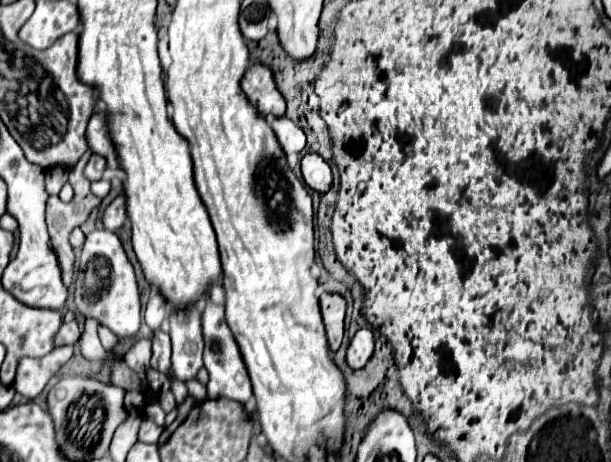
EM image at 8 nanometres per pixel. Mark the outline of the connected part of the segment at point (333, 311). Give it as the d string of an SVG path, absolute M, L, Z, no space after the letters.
M321 294L319 298L321 304L321 316L325 322L325 330L327 330L327 340L329 340L329 350L337 352L337 348L341 346L343 340L343 318L345 318L345 300L339 294Z

